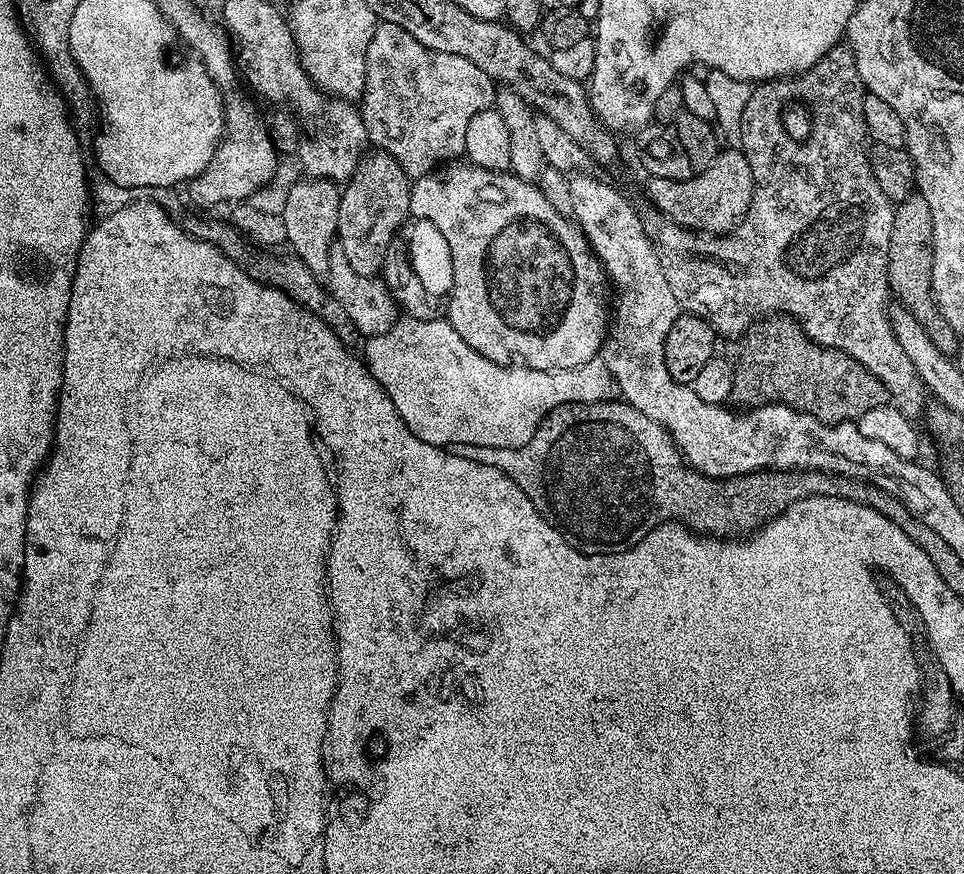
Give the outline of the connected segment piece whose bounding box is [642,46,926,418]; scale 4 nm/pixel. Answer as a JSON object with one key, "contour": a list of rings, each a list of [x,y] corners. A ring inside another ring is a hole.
{"contour":[[[837,46],[828,51],[813,68],[800,75],[791,78],[781,78],[778,80],[765,80],[757,83],[752,90],[750,102],[746,102],[746,110],[742,114],[742,130],[738,141],[745,158],[750,162],[756,178],[756,189],[752,195],[752,201],[748,207],[748,212],[740,221],[738,227],[731,234],[716,235],[711,232],[701,232],[685,230],[680,225],[669,220],[655,208],[648,206],[643,209],[642,219],[644,229],[652,243],[652,249],[656,251],[656,256],[660,260],[662,270],[666,274],[666,282],[676,289],[683,307],[695,316],[700,316],[713,330],[721,337],[733,336],[739,338],[744,335],[749,327],[757,323],[761,318],[775,316],[791,316],[796,323],[804,328],[805,334],[816,344],[822,347],[833,348],[834,350],[845,352],[850,357],[861,363],[866,370],[877,376],[885,384],[886,389],[892,395],[891,403],[902,414],[910,418],[916,418],[923,413],[926,407],[926,389],[921,383],[918,374],[910,359],[902,350],[901,343],[896,339],[892,329],[892,317],[888,310],[888,298],[890,300],[890,289],[888,286],[888,255],[890,254],[890,229],[894,226],[894,214],[896,213],[893,201],[889,199],[889,193],[884,192],[880,181],[876,179],[870,161],[870,137],[866,118],[864,117],[864,98],[866,89],[860,81],[858,66],[854,62],[852,49],[847,46]],[[790,107],[802,107],[808,109],[810,117],[808,129],[802,136],[792,135],[789,132],[788,122],[784,115],[791,115]]]}

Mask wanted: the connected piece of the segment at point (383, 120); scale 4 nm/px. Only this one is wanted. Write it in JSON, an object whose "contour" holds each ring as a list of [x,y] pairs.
{"contour":[[[377,23],[374,38],[366,50],[366,86],[358,109],[364,118],[368,139],[381,152],[388,152],[402,166],[409,178],[425,176],[437,168],[456,162],[464,156],[466,129],[470,118],[496,103],[497,85],[474,62],[466,62],[458,54],[430,50],[418,42],[402,26]]]}

